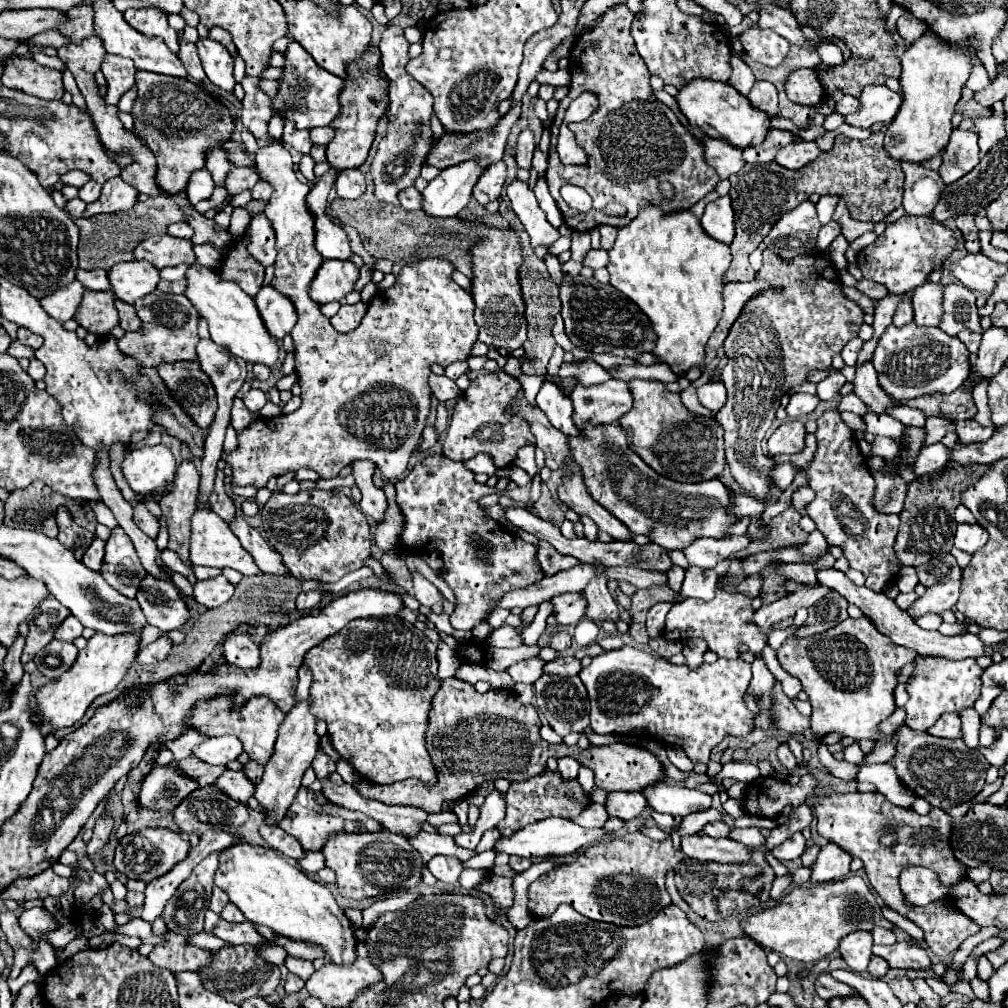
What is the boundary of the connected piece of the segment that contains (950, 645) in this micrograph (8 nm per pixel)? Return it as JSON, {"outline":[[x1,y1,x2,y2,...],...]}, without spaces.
{"outline":[[827,568,827,570,821,570,821,572,817,572,817,578,819,578,819,582,823,584,823,586,827,586,827,588,831,588,831,590,837,590,843,598,847,598,847,602,849,604,855,604,857,608,861,608,861,612,877,626,877,630,881,630,881,634,885,634,887,638,891,638,891,642,895,642,895,644,899,644,899,646,905,646,905,648,913,648,917,654,921,654,921,656,941,656,941,658,959,658,959,660,963,660,963,658,977,658,977,656,981,656,981,654,987,654,989,650,991,650,991,646,987,648,987,646,983,646,983,642,979,640,979,636,975,636,975,634,963,634,963,636,943,636,943,634,939,634,939,632,927,632,927,630,923,630,923,628,919,628,915,622,913,622,913,618,907,614,907,612,903,612,903,610,899,610,897,606,895,606,895,602,891,600,891,598,887,598,883,592,881,594,877,594,877,592,873,592,873,590,869,590,867,586,855,586,843,572,839,572,839,570,833,570,833,568]]}

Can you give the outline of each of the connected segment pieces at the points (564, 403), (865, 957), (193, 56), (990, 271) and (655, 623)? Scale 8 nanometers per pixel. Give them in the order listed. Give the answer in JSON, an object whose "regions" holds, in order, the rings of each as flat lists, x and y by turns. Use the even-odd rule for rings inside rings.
{"regions":[[[545,380,541,384,541,390,535,402,537,402,537,408,541,408,543,414,549,418,549,422,565,436,575,436,579,432,573,424,573,404,567,396,563,396,557,384]],[[853,932,841,940,841,946,837,950,853,972,865,972,871,960,871,946,871,932]],[[181,42,181,50,177,54,185,66,185,70,189,72,189,76,195,80,195,82,201,82,205,78,205,72,201,68,201,60,199,60,199,54,197,54,197,48,195,44,191,42]],[[967,254,949,266,951,274,969,290,993,294,997,280,1007,272,1005,264,997,264,983,254]],[[663,602,663,604,655,604,649,612,647,612,647,622,645,622,645,628,647,628,647,634,651,638,655,636,661,636,663,634,663,626,665,626,665,616,671,608,671,602]]]}

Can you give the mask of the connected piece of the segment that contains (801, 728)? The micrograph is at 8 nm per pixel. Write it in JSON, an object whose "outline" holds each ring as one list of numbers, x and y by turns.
{"outline":[[777,682,775,684,775,690,773,690,773,708,775,708,775,718,777,718,777,730,783,732,783,734,803,734,805,730,809,730,809,722,811,718,809,716,801,716,801,712,795,708,795,704,783,694,781,690,781,684]]}

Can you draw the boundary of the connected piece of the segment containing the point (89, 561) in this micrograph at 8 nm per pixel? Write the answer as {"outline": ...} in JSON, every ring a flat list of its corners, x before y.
{"outline":[[95,538,93,544,87,548,85,556,81,558,81,562,89,568,89,570,101,570,101,562,103,562,103,554,105,554,105,542]]}

